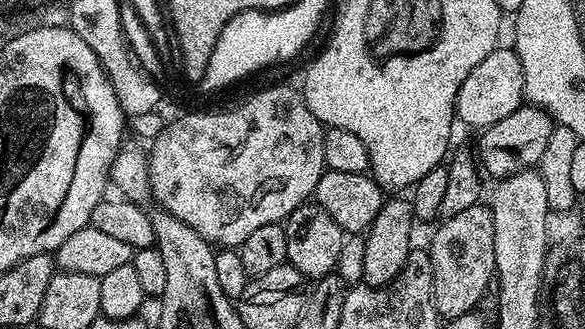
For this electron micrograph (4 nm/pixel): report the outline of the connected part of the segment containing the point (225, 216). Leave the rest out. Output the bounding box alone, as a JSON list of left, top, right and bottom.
[148,85,327,247]

